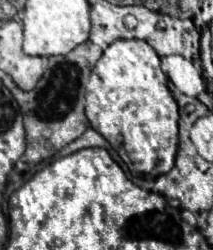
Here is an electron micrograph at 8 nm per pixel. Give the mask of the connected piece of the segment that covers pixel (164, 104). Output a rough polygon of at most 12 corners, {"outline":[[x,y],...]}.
{"outline":[[116,40],[86,118],[130,170],[174,166],[178,104],[144,40]]}

